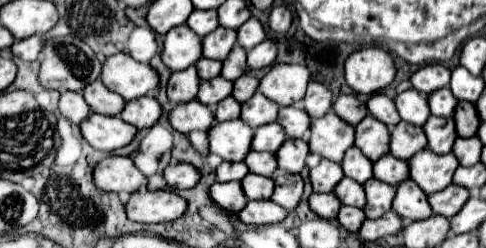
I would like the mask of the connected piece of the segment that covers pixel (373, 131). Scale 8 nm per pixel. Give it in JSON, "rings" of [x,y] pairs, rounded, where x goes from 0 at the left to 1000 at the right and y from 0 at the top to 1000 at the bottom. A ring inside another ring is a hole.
{"rings":[[[757,464],[733,504],[733,569],[728,569],[728,585],[761,649],[778,649],[786,625],[794,625],[802,609],[802,528],[786,488]]]}

